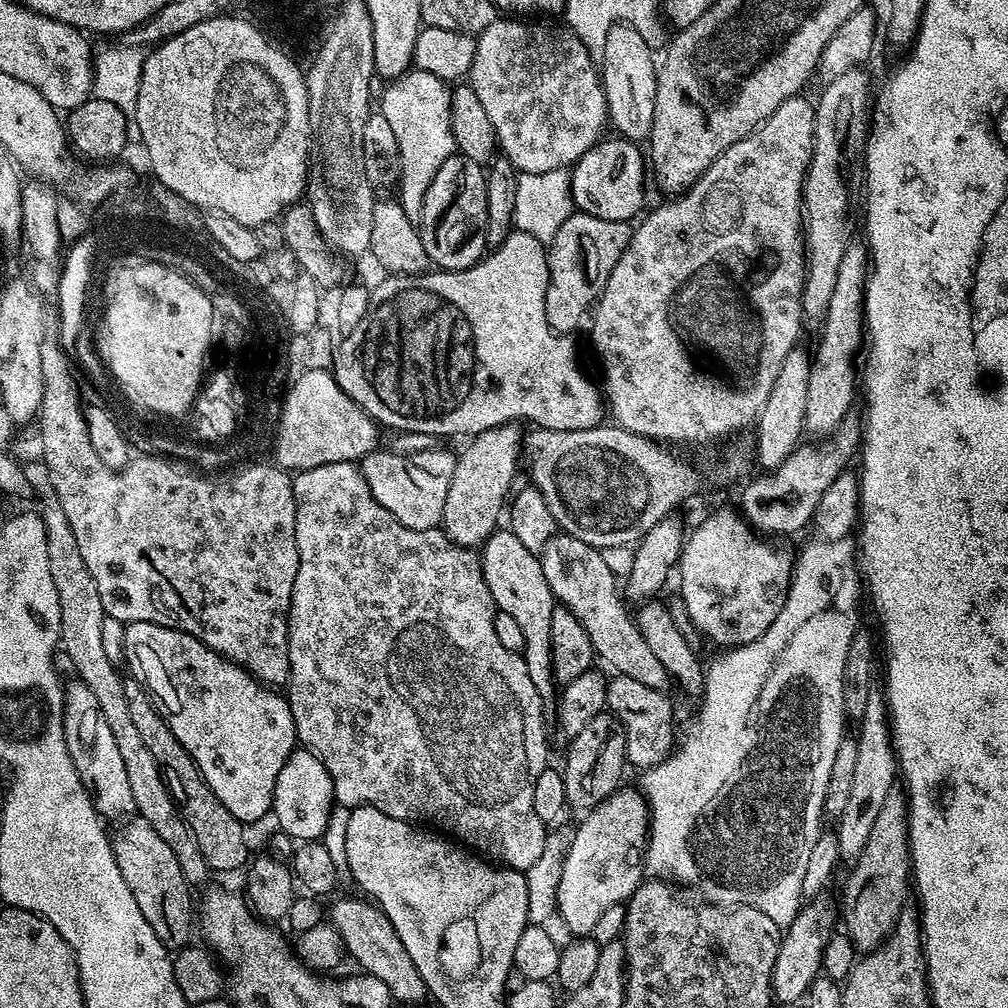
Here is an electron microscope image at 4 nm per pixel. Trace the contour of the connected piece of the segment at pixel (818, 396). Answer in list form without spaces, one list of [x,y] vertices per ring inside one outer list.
[[[849,242],[846,252],[842,254],[842,262],[838,265],[838,278],[834,281],[834,291],[830,297],[830,306],[819,325],[820,341],[816,344],[816,353],[811,353],[810,382],[806,382],[806,418],[805,433],[812,438],[831,436],[832,433],[849,419],[848,411],[852,408],[852,395],[858,392],[858,368],[852,363],[856,360],[856,351],[861,351],[862,341],[866,336],[864,326],[864,285],[868,283],[870,257],[863,243]]]

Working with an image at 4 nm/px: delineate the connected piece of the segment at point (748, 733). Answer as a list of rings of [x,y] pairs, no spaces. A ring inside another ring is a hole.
[[[816,538],[813,544],[808,544],[801,550],[800,556],[795,557],[794,567],[792,569],[792,581],[788,587],[788,597],[782,606],[782,610],[778,610],[778,618],[774,618],[774,622],[770,622],[770,626],[766,630],[766,634],[759,636],[754,642],[749,644],[741,644],[739,648],[734,648],[725,651],[724,657],[721,660],[716,660],[706,668],[706,675],[704,677],[704,691],[702,693],[702,701],[704,705],[700,708],[700,721],[696,724],[696,729],[693,732],[688,732],[682,737],[682,743],[688,748],[688,752],[682,751],[679,747],[675,749],[661,764],[655,764],[653,768],[647,769],[642,776],[642,796],[648,801],[650,809],[650,831],[648,833],[648,847],[646,849],[646,868],[648,868],[653,877],[667,878],[672,882],[679,882],[684,884],[696,884],[696,888],[700,892],[704,892],[703,899],[713,904],[721,906],[743,906],[746,908],[753,908],[754,910],[762,910],[762,914],[766,914],[766,918],[770,918],[775,924],[787,926],[794,922],[794,918],[802,907],[802,877],[806,874],[806,862],[810,862],[810,850],[814,850],[814,842],[820,837],[822,825],[820,820],[824,816],[824,799],[826,798],[826,782],[830,782],[830,766],[834,766],[834,754],[838,754],[838,746],[841,740],[845,739],[846,732],[844,732],[844,724],[846,725],[846,717],[843,710],[843,667],[846,664],[846,654],[849,653],[850,642],[853,634],[858,629],[860,620],[860,592],[862,596],[862,573],[858,567],[858,548],[851,539],[845,538],[842,540],[826,540],[823,538]]]

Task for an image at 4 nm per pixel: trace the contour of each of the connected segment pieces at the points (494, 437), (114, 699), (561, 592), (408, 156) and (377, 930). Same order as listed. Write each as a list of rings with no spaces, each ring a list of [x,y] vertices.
[[[511,422],[479,432],[465,443],[468,445],[464,453],[456,456],[454,478],[450,478],[450,490],[446,490],[442,527],[444,533],[463,548],[475,549],[497,531],[500,511],[503,508],[505,511],[506,501],[513,491],[516,467],[522,464],[520,427],[519,423]]]
[[[40,476],[40,485],[36,488],[35,511],[44,523],[46,530],[46,558],[50,558],[50,578],[54,578],[54,586],[58,590],[58,610],[60,611],[60,643],[62,652],[68,655],[75,675],[94,694],[98,706],[102,709],[102,718],[106,718],[106,726],[114,733],[114,743],[122,754],[122,762],[126,765],[126,778],[130,782],[130,791],[134,794],[136,812],[139,819],[150,822],[154,830],[170,846],[174,858],[178,858],[178,866],[182,866],[182,874],[189,885],[197,886],[210,876],[206,858],[202,858],[202,850],[198,850],[198,842],[194,842],[188,824],[180,815],[180,809],[172,801],[170,790],[160,773],[158,762],[146,750],[134,722],[130,718],[130,706],[126,702],[126,690],[122,676],[116,673],[117,665],[106,658],[106,650],[102,646],[102,622],[104,607],[102,598],[98,598],[98,586],[94,586],[94,578],[90,578],[90,570],[86,570],[86,562],[82,562],[82,554],[78,551],[78,538],[74,538],[74,530],[70,530],[70,522],[66,522],[66,513],[62,511],[62,502],[58,502],[58,494],[54,494],[54,486],[50,478]]]
[[[567,534],[552,536],[550,542],[546,542],[544,551],[539,553],[542,574],[546,574],[546,582],[550,582],[553,596],[563,607],[572,611],[578,622],[582,622],[586,634],[590,634],[597,657],[601,661],[604,659],[613,668],[613,673],[638,678],[638,682],[651,688],[667,689],[670,677],[666,666],[650,654],[650,646],[646,646],[646,638],[642,638],[633,613],[624,606],[626,600],[621,585],[618,580],[616,584],[616,576],[604,561],[604,556],[601,549],[592,548]]]
[[[413,67],[402,76],[396,77],[387,85],[384,93],[379,93],[380,112],[396,139],[394,155],[400,159],[400,179],[398,181],[398,199],[406,218],[419,221],[422,214],[422,202],[434,174],[438,174],[442,162],[457,151],[454,134],[451,130],[451,100],[453,89],[442,78],[426,70]]]
[[[344,898],[329,909],[330,923],[337,929],[344,942],[345,951],[350,958],[354,958],[365,973],[378,982],[386,985],[386,990],[392,992],[393,1001],[404,1004],[416,1004],[420,999],[428,996],[426,982],[422,982],[422,974],[418,974],[418,966],[414,966],[406,946],[394,930],[393,923],[386,918],[381,909],[371,901],[358,898]]]

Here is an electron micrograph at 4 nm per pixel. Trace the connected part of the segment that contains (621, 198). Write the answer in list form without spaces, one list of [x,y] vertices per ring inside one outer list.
[[[601,138],[597,140],[594,146],[590,146],[590,150],[586,150],[586,154],[582,154],[582,158],[578,158],[571,165],[572,200],[579,211],[590,214],[594,218],[631,221],[632,216],[637,215],[636,217],[639,217],[641,215],[640,207],[644,204],[646,156],[645,153],[644,156],[640,153],[641,145],[639,143],[623,138],[608,139]]]

